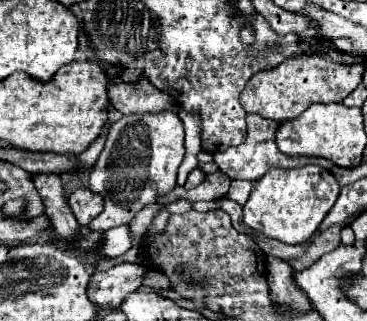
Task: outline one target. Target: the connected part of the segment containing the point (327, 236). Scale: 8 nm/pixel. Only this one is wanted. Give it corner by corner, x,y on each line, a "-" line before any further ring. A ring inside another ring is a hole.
331,225
327,231
321,231
317,237
313,237
313,243
309,243
307,251
295,259
289,259
287,263
295,269
295,271
303,271
307,267
311,267
313,263
317,263
325,253
337,249
341,245
339,239
341,233
341,225

